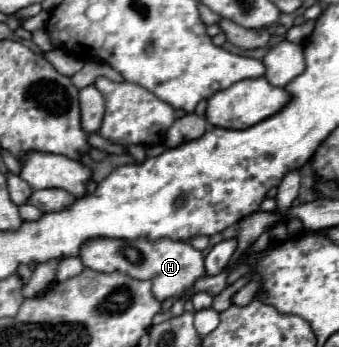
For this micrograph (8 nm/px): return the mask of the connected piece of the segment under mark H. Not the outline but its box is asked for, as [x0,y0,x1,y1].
[78,239,206,301]

